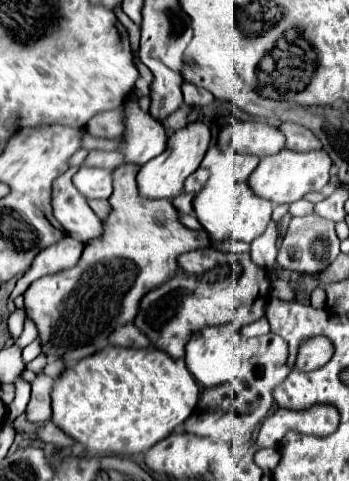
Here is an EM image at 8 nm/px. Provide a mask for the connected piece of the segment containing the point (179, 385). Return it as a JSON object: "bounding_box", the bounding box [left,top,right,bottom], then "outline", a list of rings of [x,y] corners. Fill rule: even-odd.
{"bounding_box":[51,345,199,457],"outline":[[[107,345],[99,353],[77,361],[73,367],[67,367],[55,381],[51,391],[53,403],[51,421],[71,439],[81,443],[87,455],[125,457],[145,453],[153,445],[169,437],[193,413],[197,401],[199,401],[199,385],[181,359],[171,359],[167,353],[153,347],[127,349]]]}

